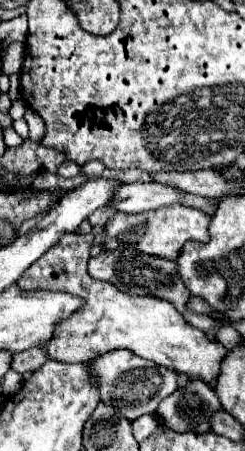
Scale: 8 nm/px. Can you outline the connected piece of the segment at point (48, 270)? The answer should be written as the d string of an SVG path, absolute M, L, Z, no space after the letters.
M92 233L64 235L18 281L24 289L68 291L86 301L80 313L74 313L68 321L60 323L56 337L46 347L48 357L62 363L86 363L108 351L128 349L142 359L172 369L174 373L184 373L190 381L198 379L208 385L214 383L228 349L218 341L210 341L204 331L188 325L184 317L176 313L174 305L168 305L168 301L162 301L160 297L128 295L106 281L92 279L86 273L92 239Z

